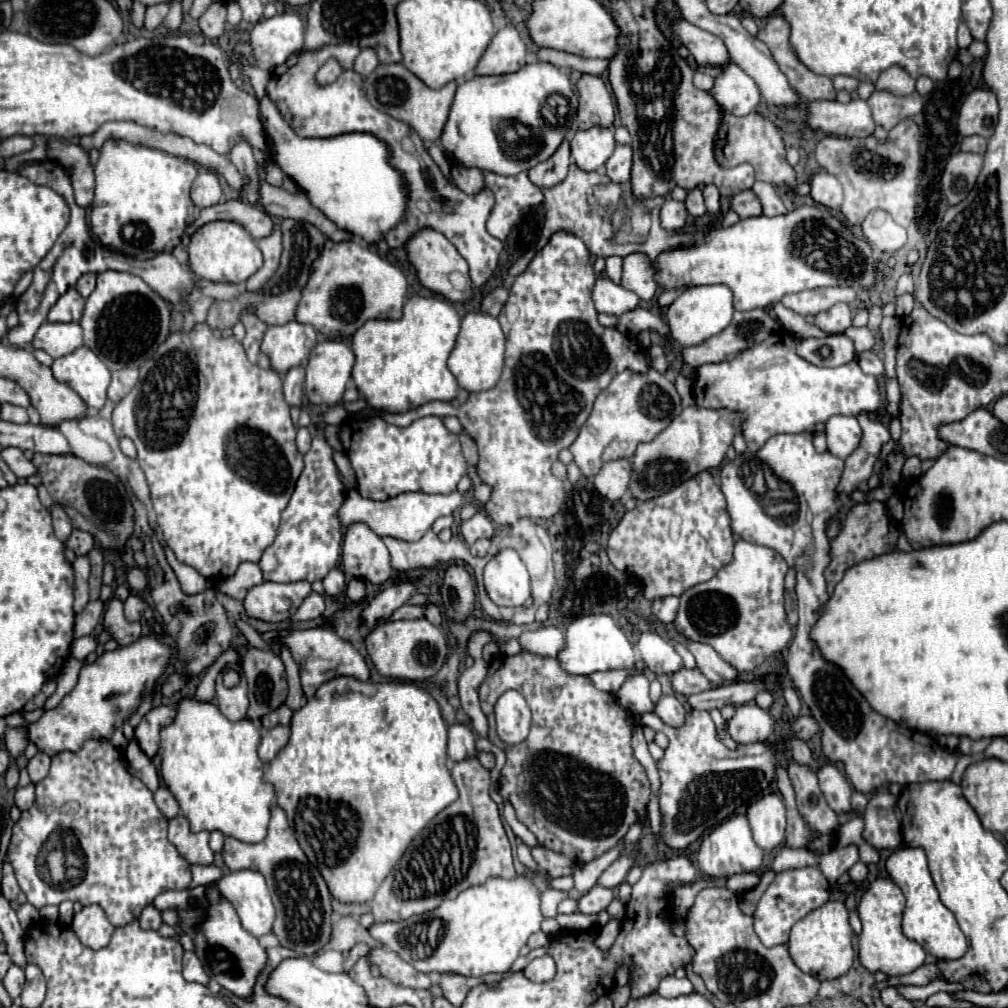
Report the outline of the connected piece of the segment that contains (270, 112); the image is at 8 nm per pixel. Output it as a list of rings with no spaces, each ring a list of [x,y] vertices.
[[[260,100],[260,118],[268,140],[272,142],[272,156],[276,164],[286,176],[290,176],[298,184],[298,188],[308,196],[312,206],[324,212],[324,216],[330,218],[340,230],[350,232],[368,244],[378,244],[388,230],[396,228],[400,222],[406,220],[410,190],[404,182],[404,174],[390,164],[390,148],[384,140],[376,138],[370,132],[348,132],[332,138],[300,138],[288,126],[288,122],[284,122],[284,118],[270,100]]]

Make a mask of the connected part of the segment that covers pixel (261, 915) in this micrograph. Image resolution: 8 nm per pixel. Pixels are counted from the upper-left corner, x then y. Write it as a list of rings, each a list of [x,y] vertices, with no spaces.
[[[236,870],[224,874],[214,882],[220,896],[224,896],[236,908],[244,930],[254,936],[270,932],[274,922],[274,904],[268,894],[264,876],[254,870]]]

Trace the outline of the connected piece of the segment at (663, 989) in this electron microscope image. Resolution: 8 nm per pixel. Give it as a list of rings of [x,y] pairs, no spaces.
[[[668,976],[664,978],[664,982],[660,982],[658,994],[664,998],[676,998],[676,996],[684,996],[684,994],[692,994],[694,986],[688,978],[676,978],[676,976]]]

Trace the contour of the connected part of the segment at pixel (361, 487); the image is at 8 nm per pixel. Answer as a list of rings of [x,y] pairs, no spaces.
[[[350,414],[340,424],[338,436],[356,472],[356,490],[370,500],[384,502],[402,492],[450,494],[468,468],[458,436],[448,432],[438,416],[418,418],[410,426],[400,428],[378,416]]]

